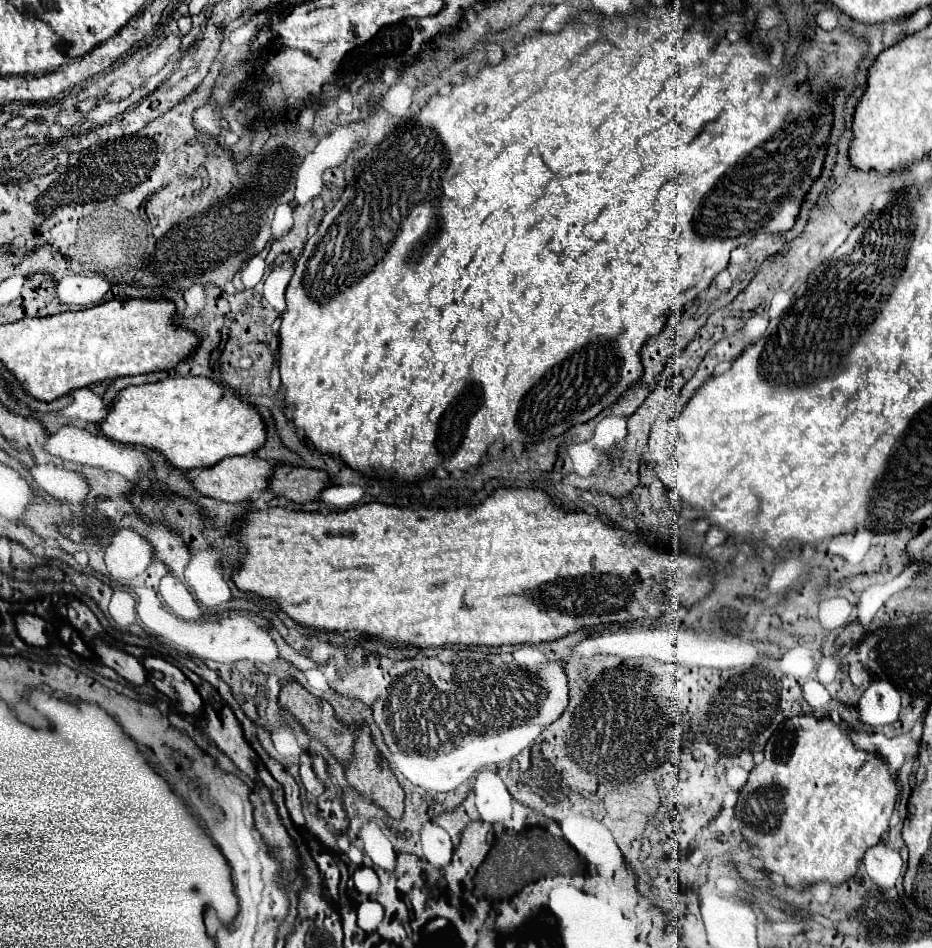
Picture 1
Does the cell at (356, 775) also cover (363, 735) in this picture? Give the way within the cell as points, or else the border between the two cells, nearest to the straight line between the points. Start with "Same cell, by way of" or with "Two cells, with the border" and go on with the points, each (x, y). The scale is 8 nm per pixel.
Same cell, by way of (354, 772)

